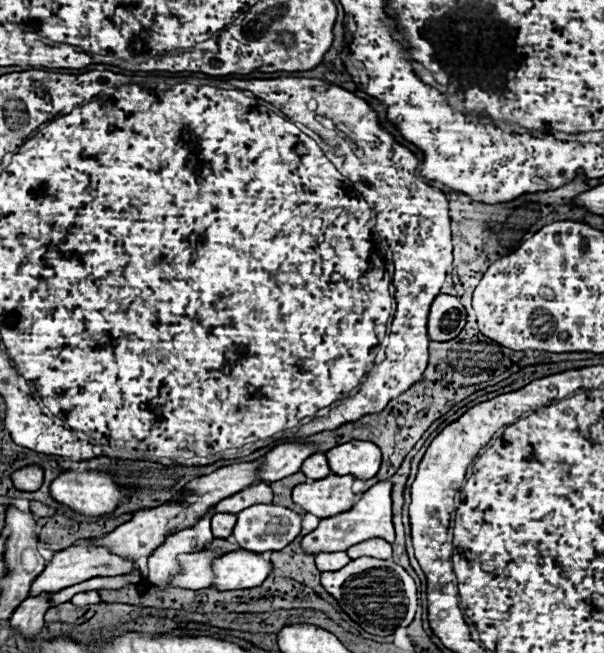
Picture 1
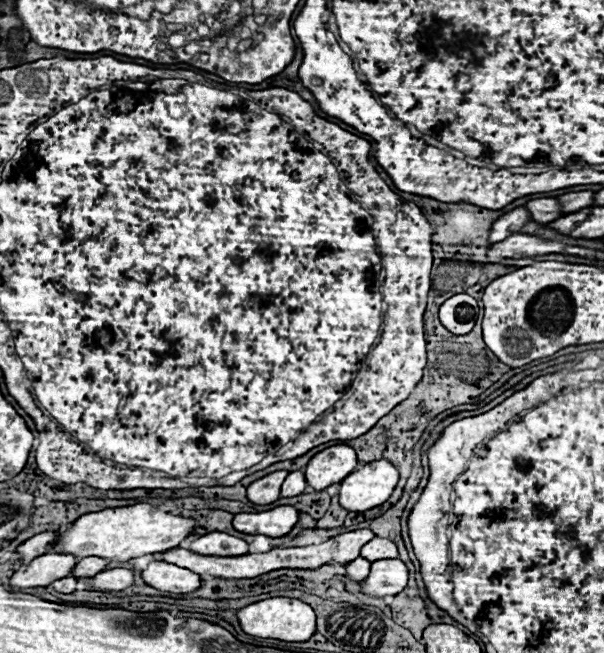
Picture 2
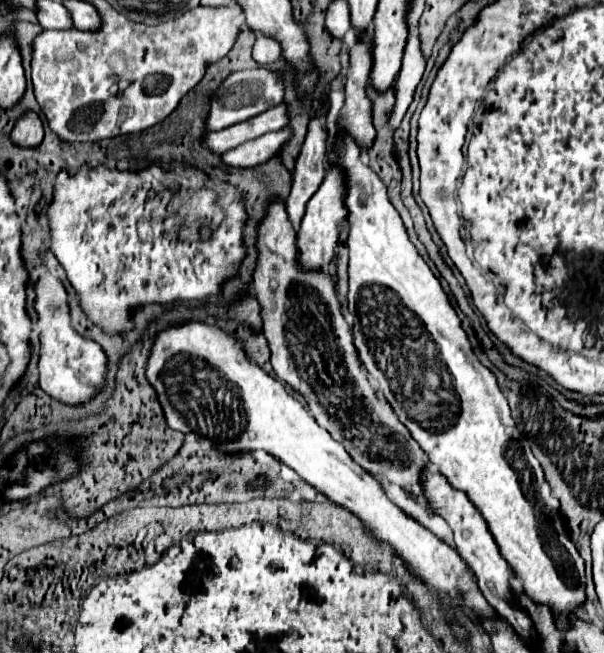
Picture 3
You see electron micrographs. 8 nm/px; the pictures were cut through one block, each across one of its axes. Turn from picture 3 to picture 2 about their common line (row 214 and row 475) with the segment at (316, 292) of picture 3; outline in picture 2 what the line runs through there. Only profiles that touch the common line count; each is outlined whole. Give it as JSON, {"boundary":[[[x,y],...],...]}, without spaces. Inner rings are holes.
{"boundary":[[[278,470],[278,472],[272,472],[264,478],[258,478],[254,480],[250,486],[248,486],[248,500],[254,502],[254,504],[272,504],[280,498],[280,486],[282,486],[282,480],[288,476],[286,470]]]}

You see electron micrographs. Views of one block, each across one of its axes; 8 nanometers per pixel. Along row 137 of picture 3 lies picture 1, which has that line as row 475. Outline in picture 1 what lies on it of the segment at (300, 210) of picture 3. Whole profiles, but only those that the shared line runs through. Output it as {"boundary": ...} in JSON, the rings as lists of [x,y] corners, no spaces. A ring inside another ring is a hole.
{"boundary":[[[316,452],[316,454],[312,454],[310,458],[304,460],[304,464],[302,464],[302,472],[304,472],[310,480],[320,480],[322,476],[328,476],[332,470],[328,468],[326,456],[324,456],[322,452]]]}

